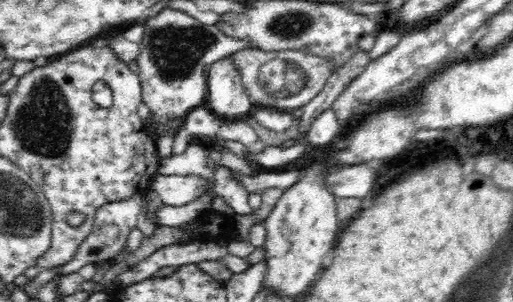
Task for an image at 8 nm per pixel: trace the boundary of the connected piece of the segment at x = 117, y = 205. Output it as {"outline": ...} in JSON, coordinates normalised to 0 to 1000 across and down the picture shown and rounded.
{"outline":[[[277,642],[257,646],[250,662],[199,679],[183,715],[185,738],[177,772],[162,795],[162,805],[154,811],[142,858],[136,858],[135,871],[117,884],[119,911],[125,914],[152,901],[158,884],[166,884],[172,871],[191,874],[205,861],[214,861],[216,854],[226,861],[240,858],[246,844],[240,831],[240,818],[244,818],[244,805],[248,805],[251,775],[267,755],[267,728],[279,702],[279,679]]]}

